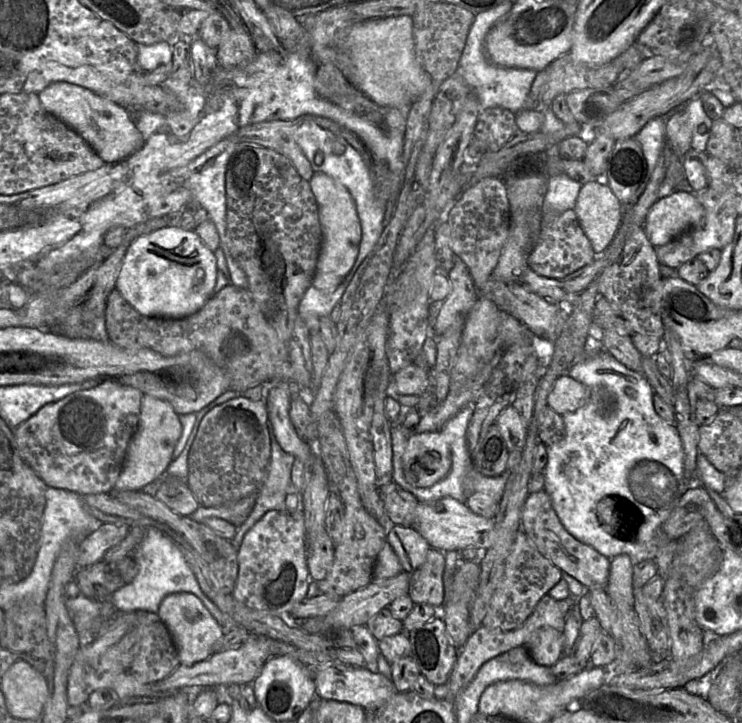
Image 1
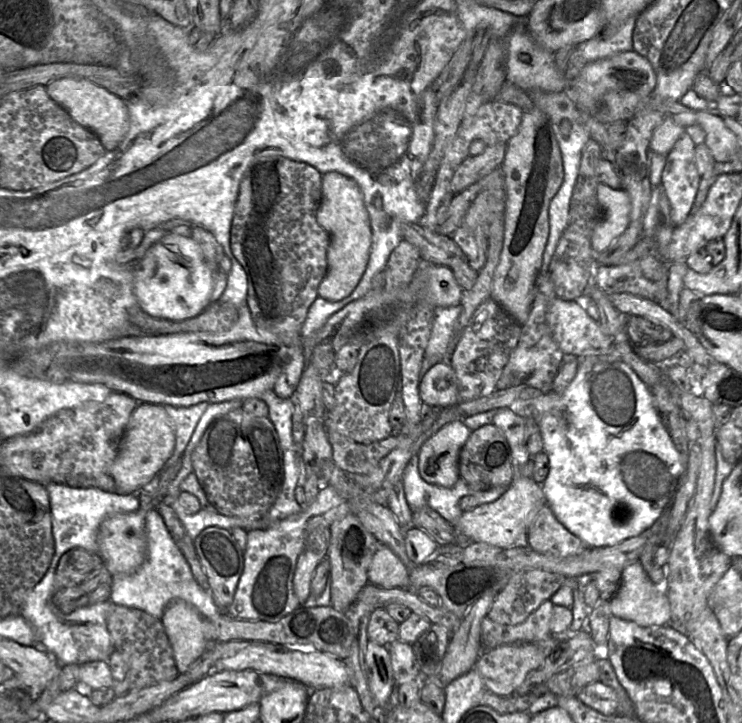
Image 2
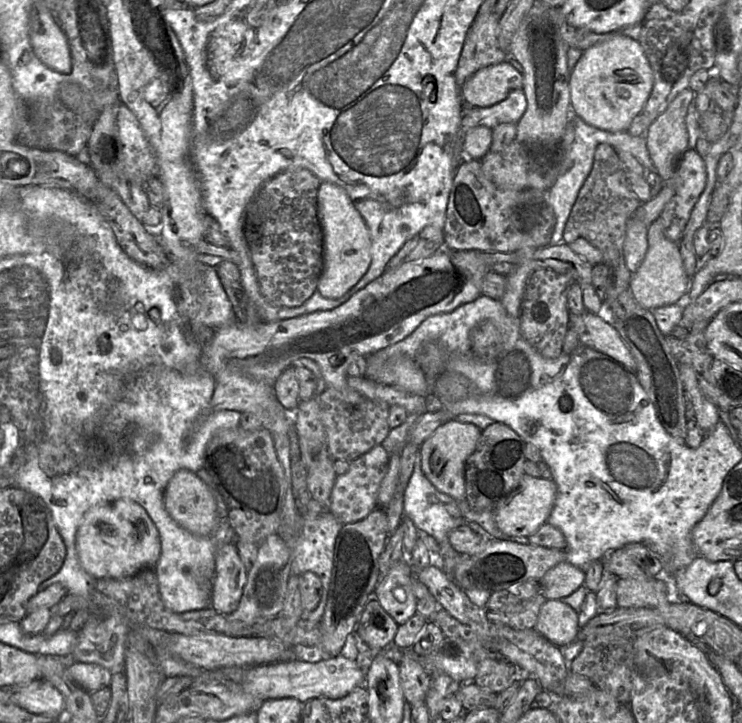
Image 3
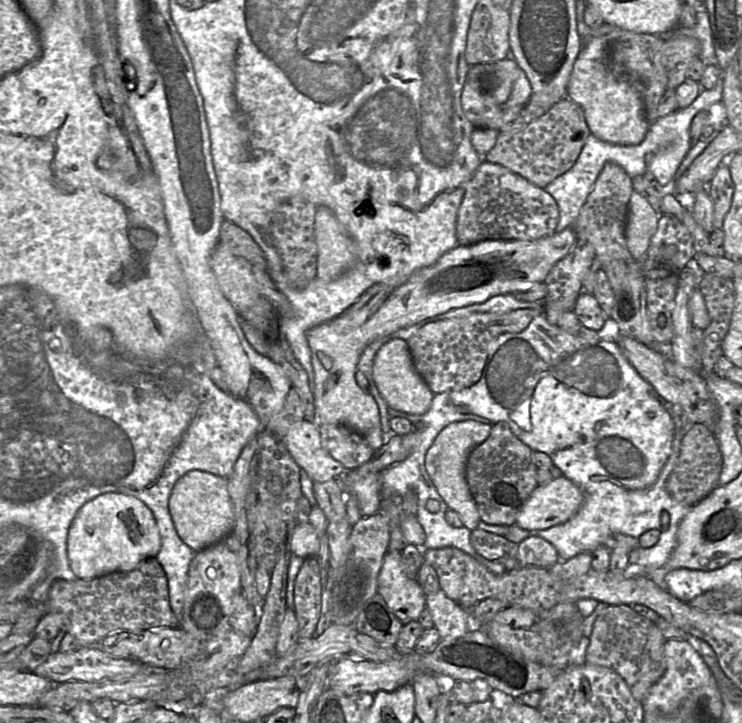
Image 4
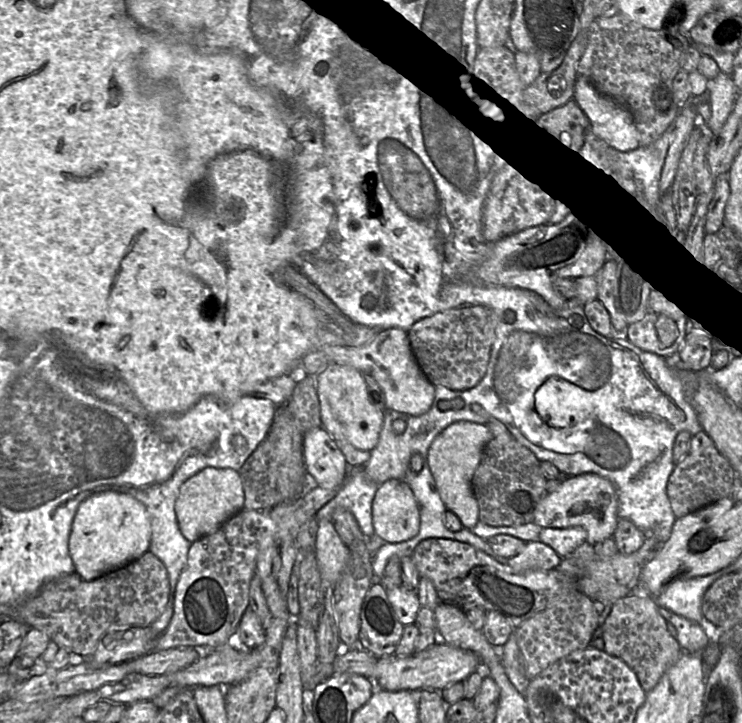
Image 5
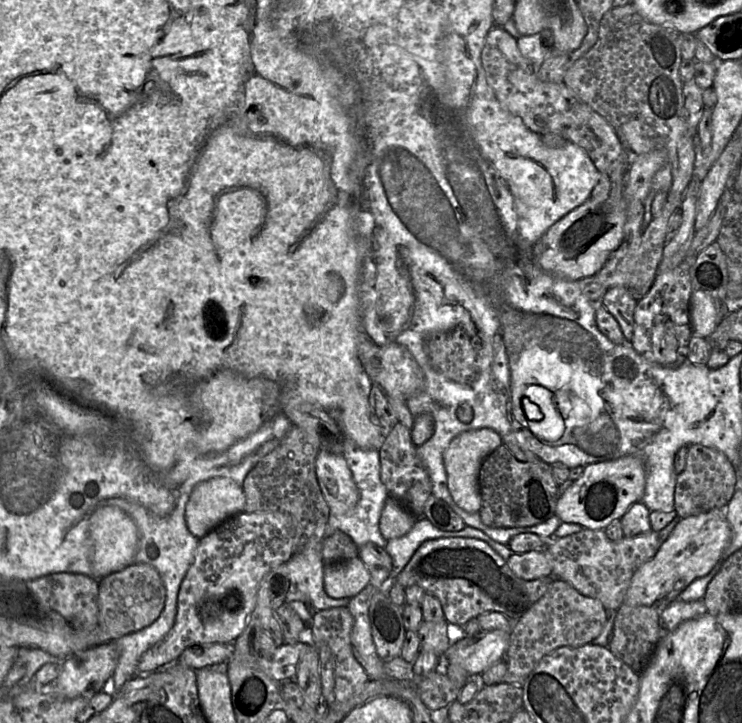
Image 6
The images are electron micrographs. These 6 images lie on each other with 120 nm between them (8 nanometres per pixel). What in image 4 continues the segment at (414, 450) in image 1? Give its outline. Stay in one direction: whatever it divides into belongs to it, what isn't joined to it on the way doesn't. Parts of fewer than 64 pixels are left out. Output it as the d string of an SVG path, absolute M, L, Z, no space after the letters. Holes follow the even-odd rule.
M473 420L453 422L440 431L425 455L425 468L436 490L448 509L459 515L463 527L471 531L478 528L481 519L466 480L466 462L472 449L489 437L491 429L491 425Z

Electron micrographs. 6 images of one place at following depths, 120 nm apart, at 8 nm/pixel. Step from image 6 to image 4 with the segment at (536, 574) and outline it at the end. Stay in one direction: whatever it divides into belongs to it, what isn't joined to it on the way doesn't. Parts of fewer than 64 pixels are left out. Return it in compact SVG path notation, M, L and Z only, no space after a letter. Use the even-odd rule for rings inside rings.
M531 534L516 545L514 556L521 566L549 568L559 561L556 548L547 540Z

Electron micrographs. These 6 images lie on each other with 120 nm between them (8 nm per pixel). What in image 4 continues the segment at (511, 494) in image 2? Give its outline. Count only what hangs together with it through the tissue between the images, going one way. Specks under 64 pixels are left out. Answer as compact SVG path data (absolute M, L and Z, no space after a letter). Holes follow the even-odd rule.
M566 477L538 485L519 512L515 525L534 532L568 521L583 503L580 487Z

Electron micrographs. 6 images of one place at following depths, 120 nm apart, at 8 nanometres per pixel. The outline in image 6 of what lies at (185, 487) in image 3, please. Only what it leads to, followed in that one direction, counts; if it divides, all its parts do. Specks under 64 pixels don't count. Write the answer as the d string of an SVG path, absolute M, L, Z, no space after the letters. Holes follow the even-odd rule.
M213 477L198 483L192 490L185 509L189 531L204 538L227 519L245 508L242 486L227 477Z

